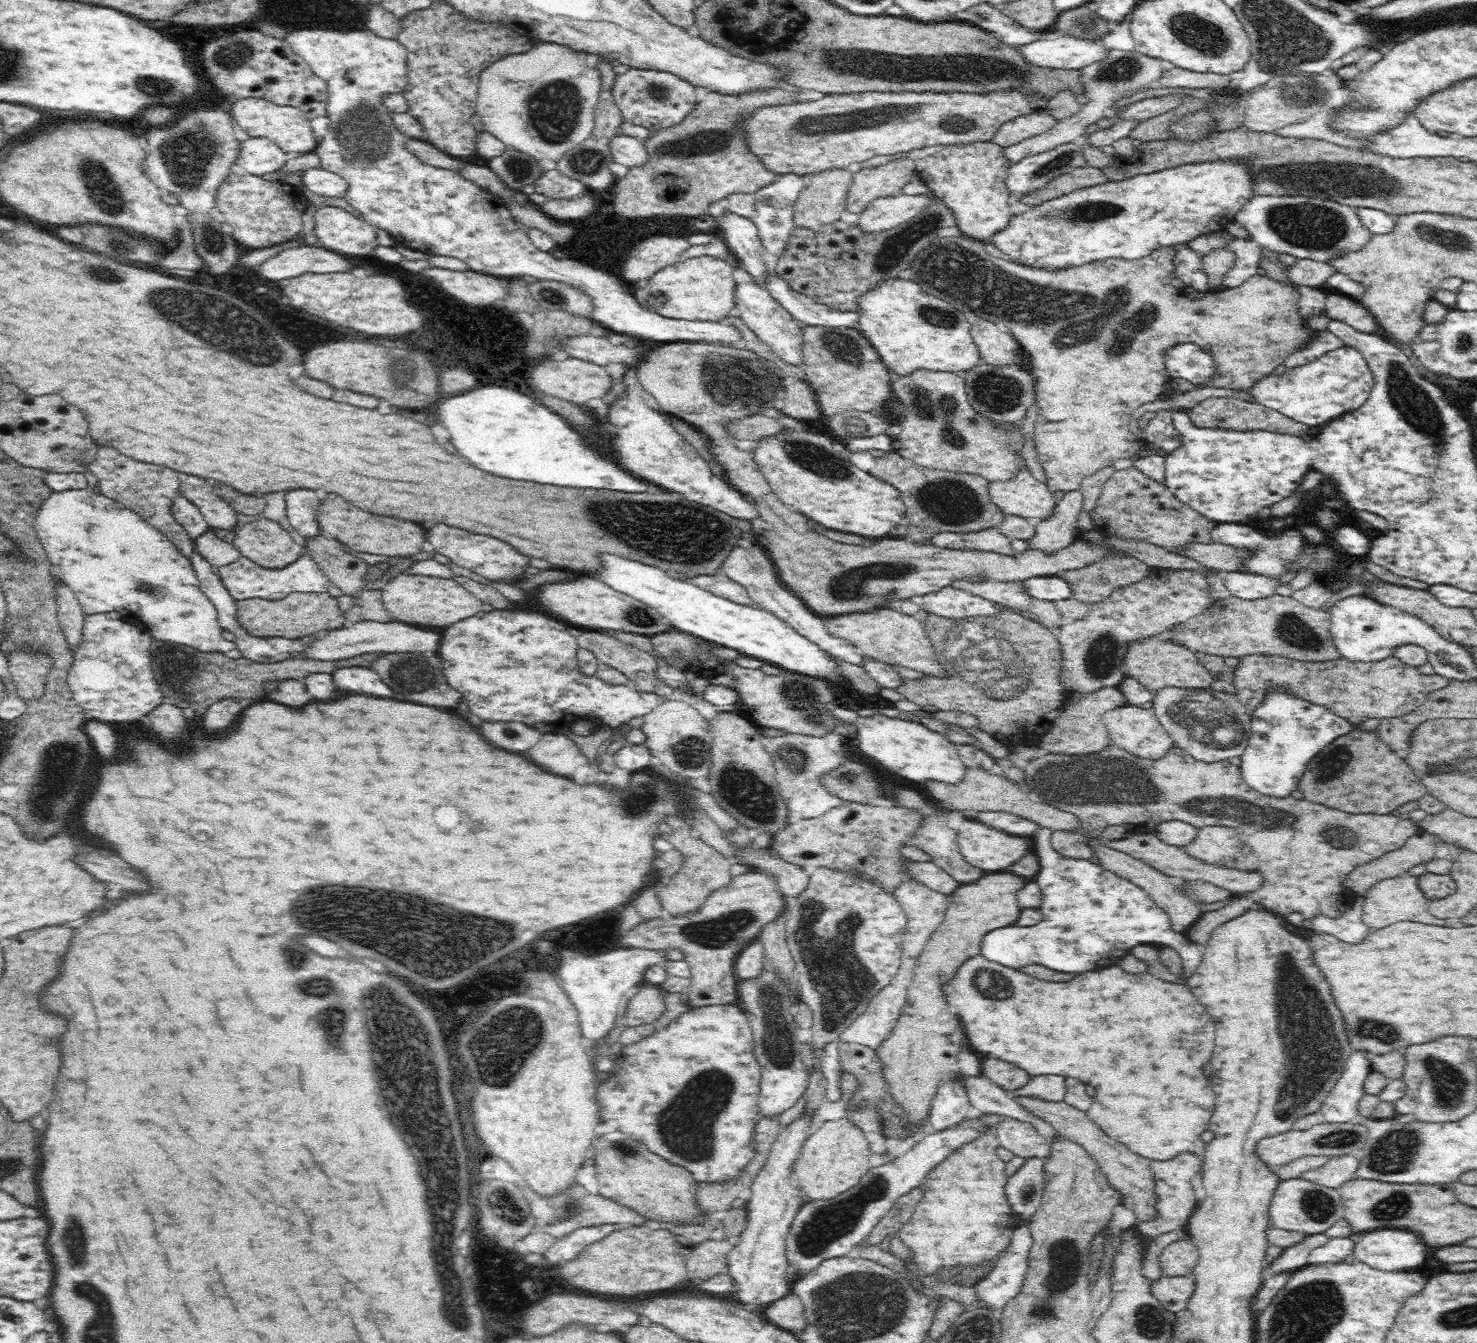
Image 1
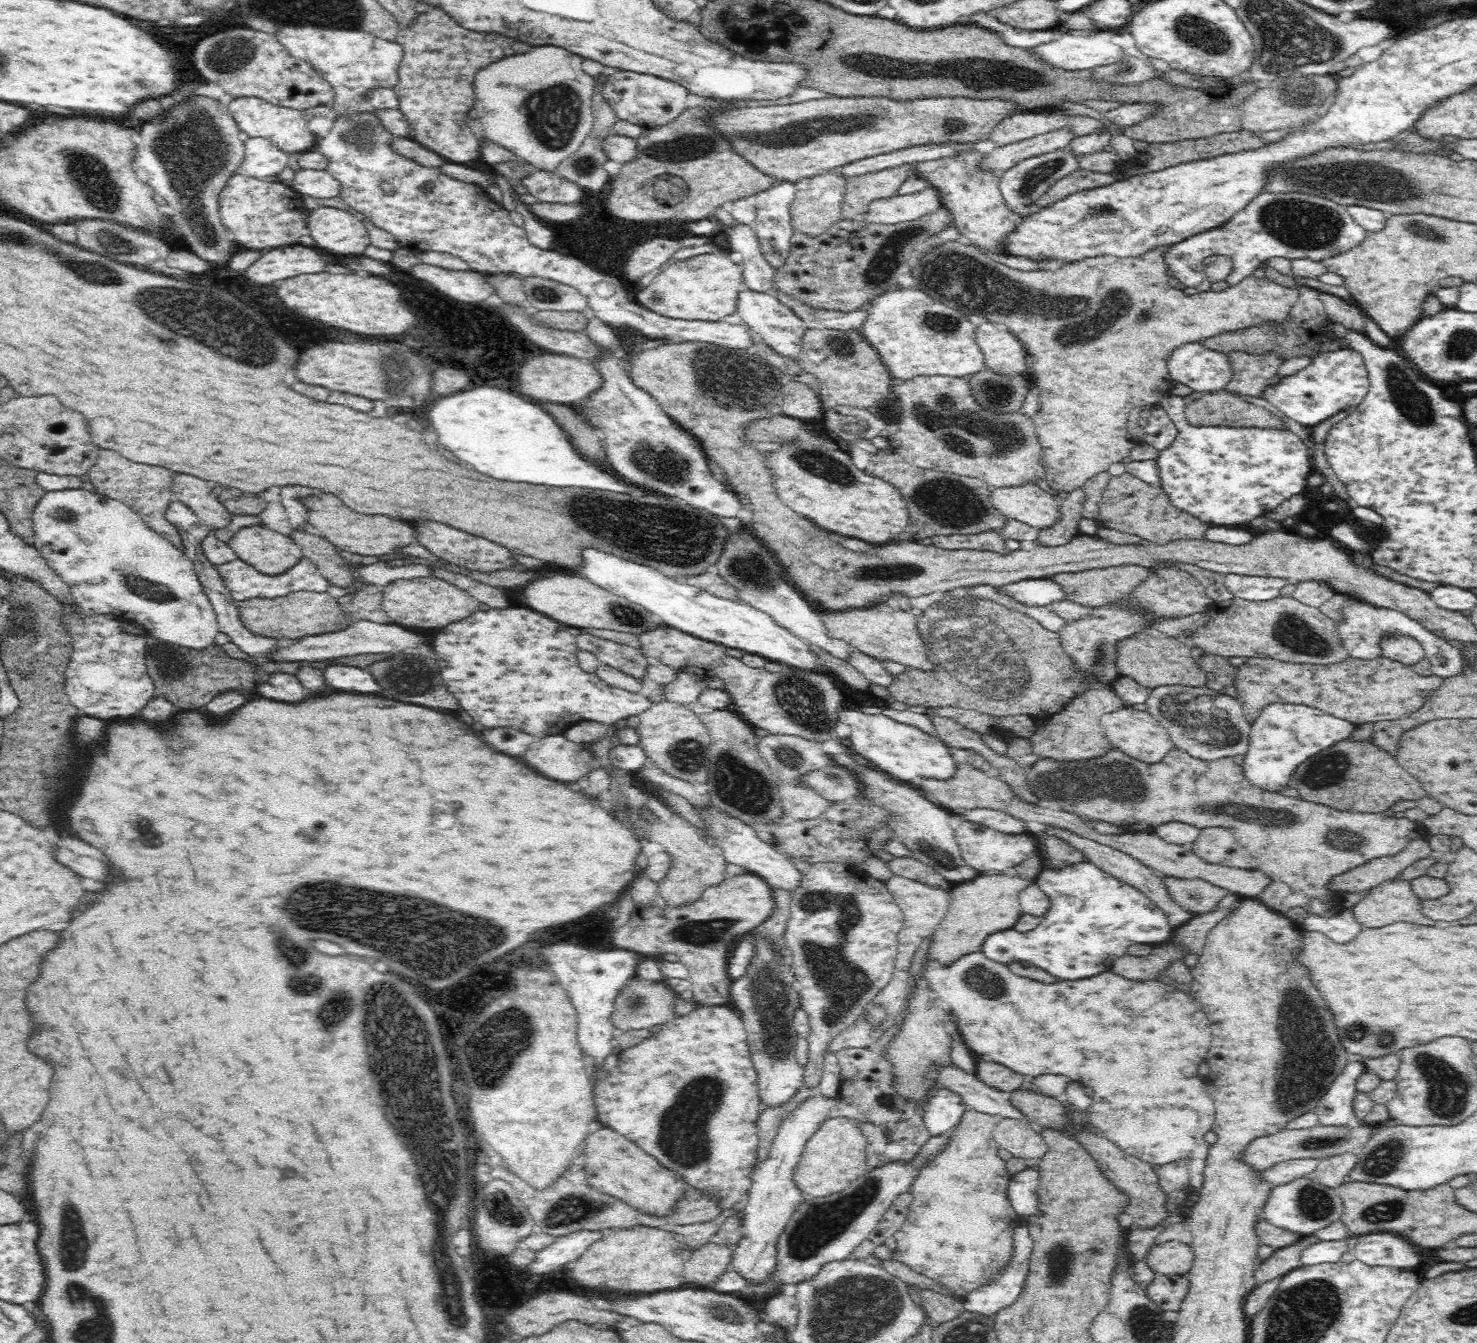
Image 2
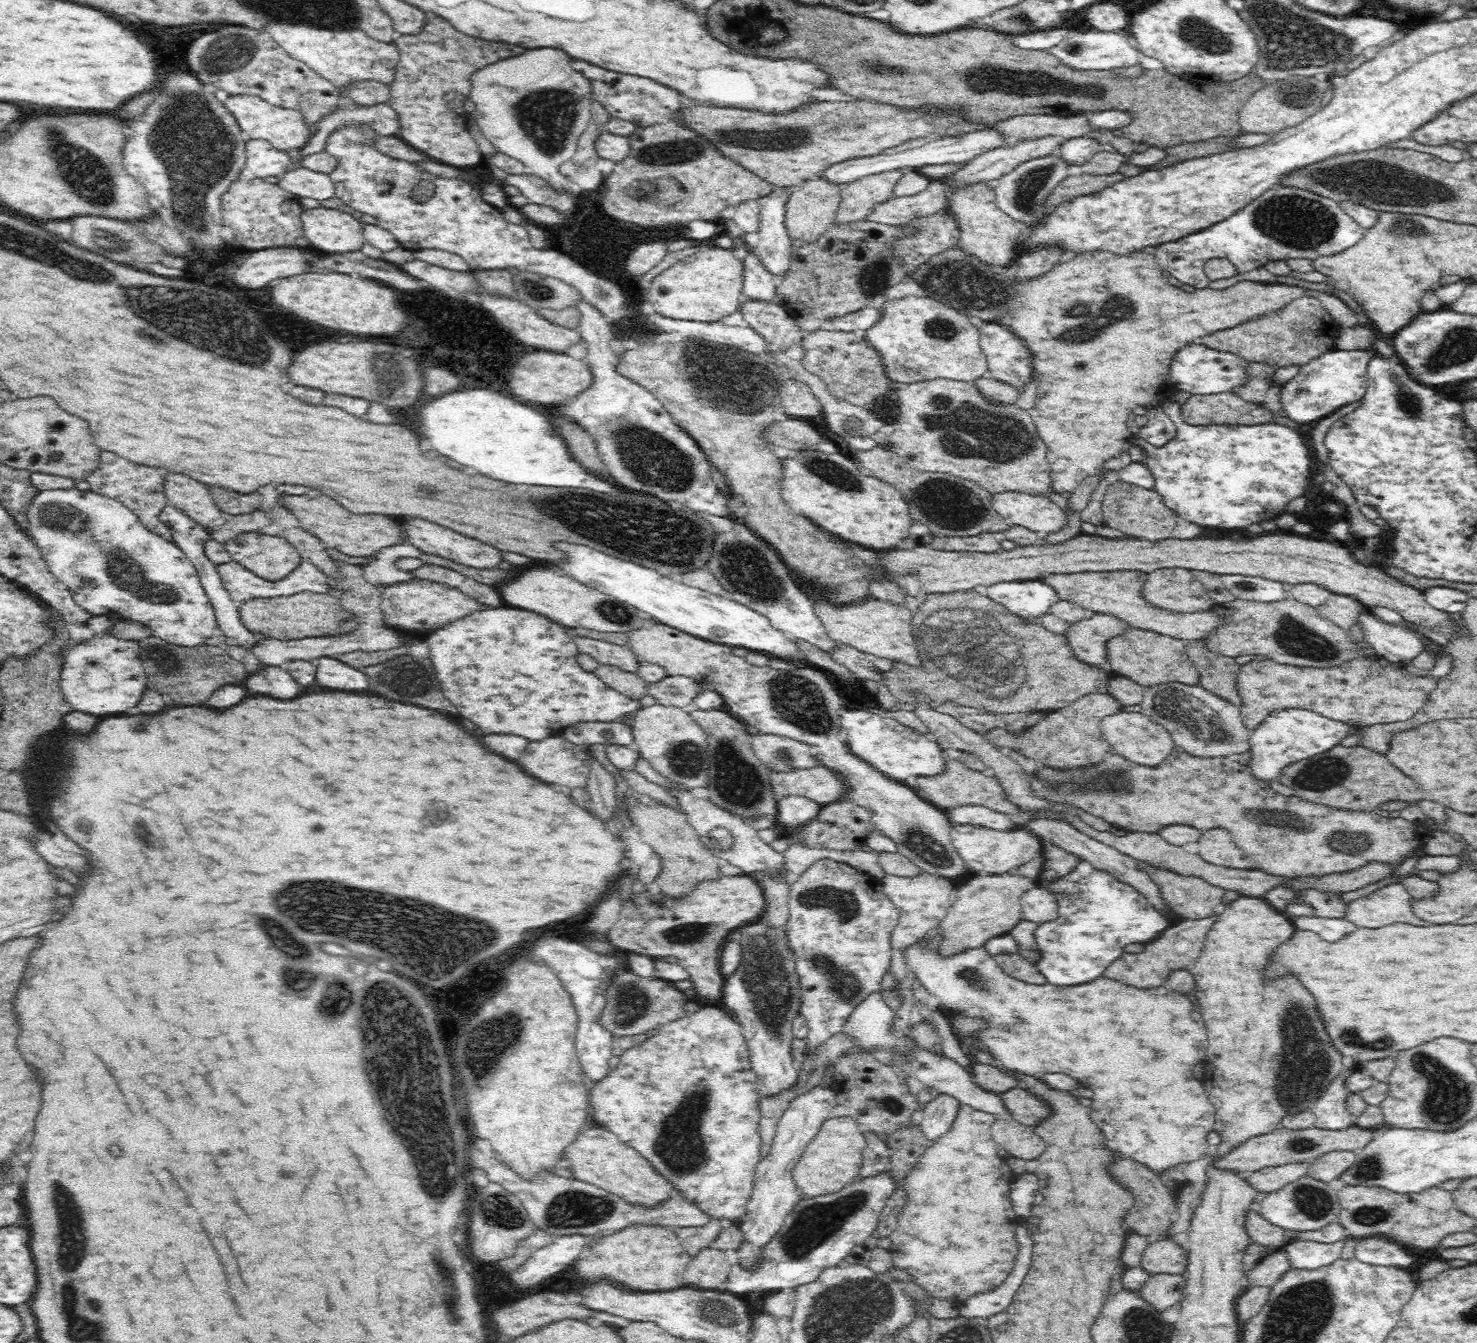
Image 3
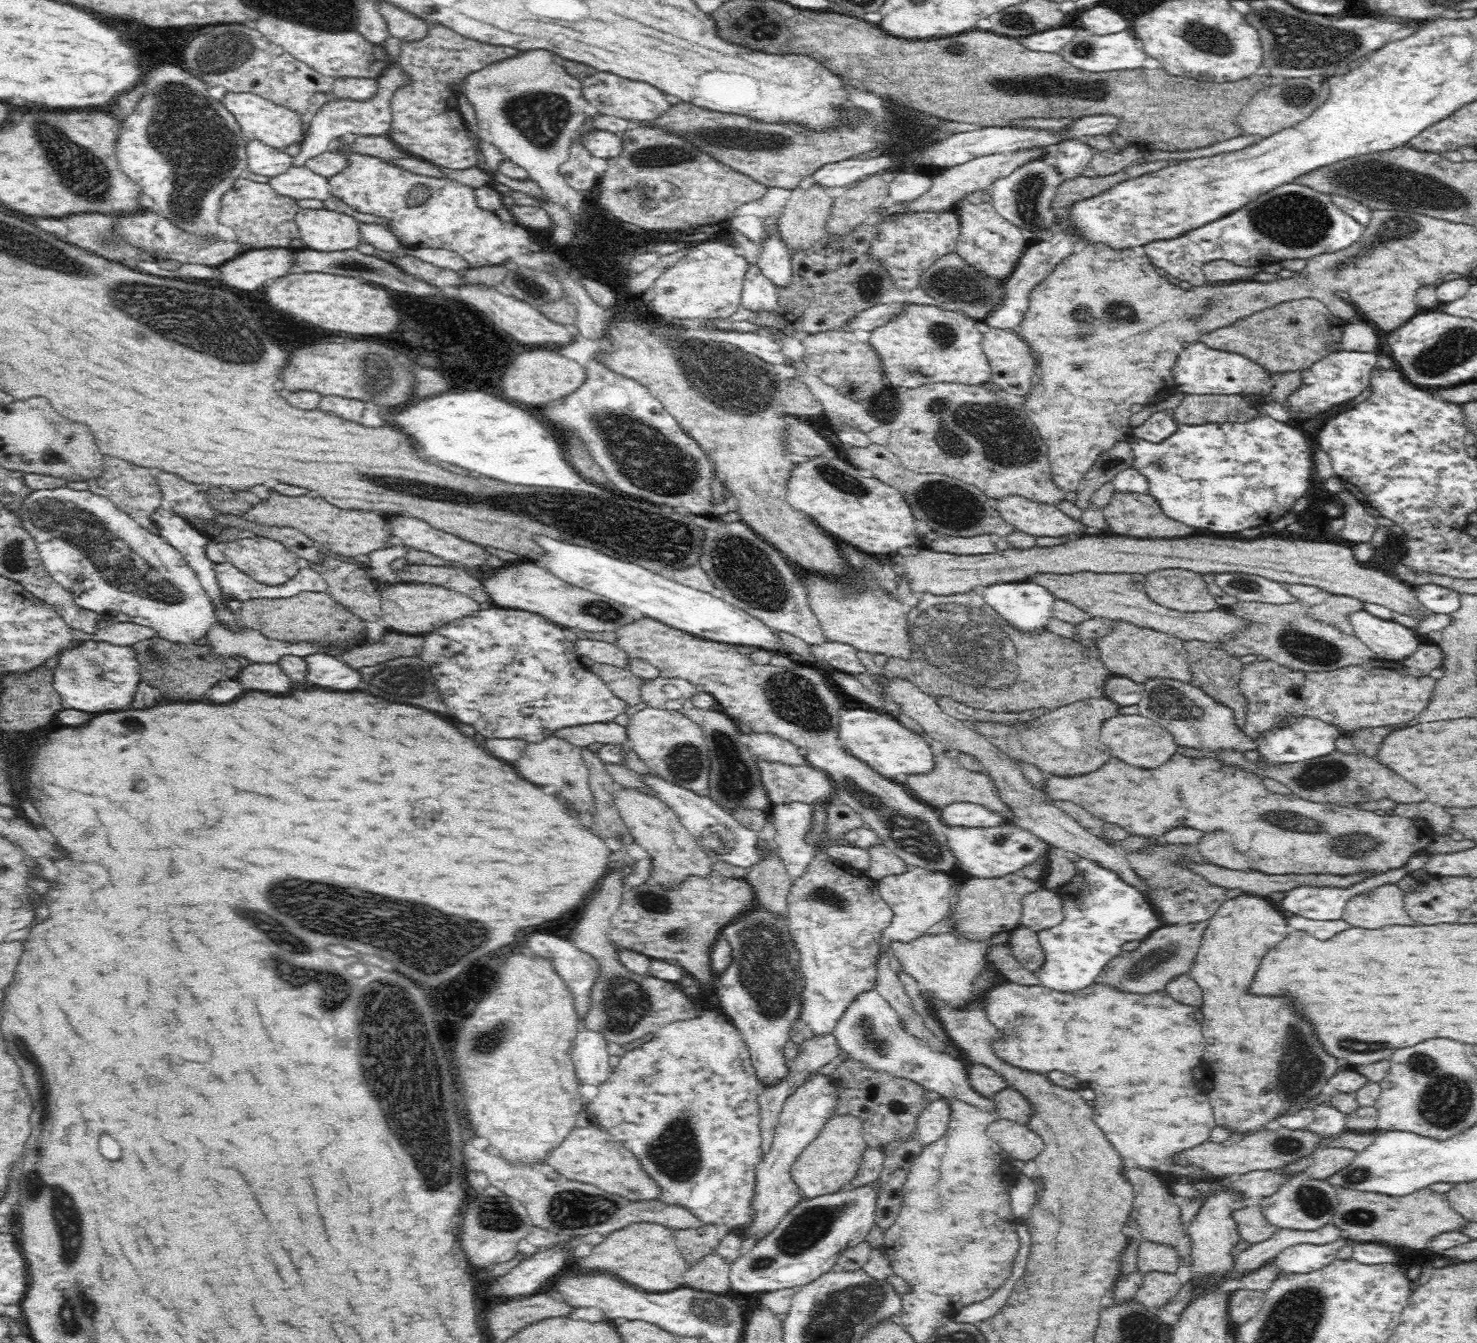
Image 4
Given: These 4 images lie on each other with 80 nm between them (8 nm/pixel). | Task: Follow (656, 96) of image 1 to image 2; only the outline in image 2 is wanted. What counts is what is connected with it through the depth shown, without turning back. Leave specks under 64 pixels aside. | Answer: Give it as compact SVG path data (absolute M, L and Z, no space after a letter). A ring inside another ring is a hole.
M630 71L612 72L605 75L599 86L599 95L610 105L618 119L637 124L650 130L676 118L686 110L685 101L689 92L673 82L656 78L650 74Z

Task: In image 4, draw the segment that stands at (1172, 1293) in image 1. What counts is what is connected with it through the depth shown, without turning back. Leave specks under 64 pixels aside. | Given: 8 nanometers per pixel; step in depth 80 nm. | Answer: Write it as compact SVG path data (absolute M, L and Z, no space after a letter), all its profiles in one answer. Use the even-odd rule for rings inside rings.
M1150 1271L1144 1273L1142 1286L1132 1299L1146 1308L1156 1308L1172 1298L1180 1290L1181 1284L1176 1273Z

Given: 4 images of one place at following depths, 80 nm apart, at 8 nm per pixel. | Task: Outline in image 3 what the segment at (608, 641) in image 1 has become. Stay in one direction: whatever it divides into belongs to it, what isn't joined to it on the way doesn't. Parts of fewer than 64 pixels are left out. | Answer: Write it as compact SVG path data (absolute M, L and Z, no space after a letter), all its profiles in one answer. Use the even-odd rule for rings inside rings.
M576 636L573 640L578 646L578 652L590 655L598 664L612 665L633 673L637 669L638 658L628 646L618 646L582 636Z

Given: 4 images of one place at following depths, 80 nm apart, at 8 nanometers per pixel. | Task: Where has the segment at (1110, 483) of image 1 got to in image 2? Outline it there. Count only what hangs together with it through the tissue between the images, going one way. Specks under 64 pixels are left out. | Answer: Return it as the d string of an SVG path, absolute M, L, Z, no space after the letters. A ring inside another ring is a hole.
M1127 472L1111 476L1098 506L1097 523L1160 544L1176 539L1204 539L1208 530L1208 526L1202 526L1198 520L1172 506L1161 488L1142 482Z

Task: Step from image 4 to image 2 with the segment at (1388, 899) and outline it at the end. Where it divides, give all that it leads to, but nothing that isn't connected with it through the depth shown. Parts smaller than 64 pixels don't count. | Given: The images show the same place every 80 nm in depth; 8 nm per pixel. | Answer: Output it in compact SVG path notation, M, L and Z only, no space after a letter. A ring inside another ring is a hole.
M1392 879L1376 885L1365 892L1364 898L1358 904L1354 904L1350 908L1354 920L1362 926L1366 926L1366 928L1382 928L1382 926L1388 926L1388 924L1394 924L1394 922L1434 926L1436 922L1432 922L1419 911L1421 900L1409 888L1408 880Z

